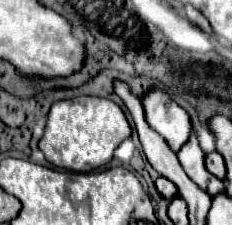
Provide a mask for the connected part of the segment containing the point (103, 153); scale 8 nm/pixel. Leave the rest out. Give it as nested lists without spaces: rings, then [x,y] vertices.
[[[77,96],[71,100],[59,100],[51,106],[45,134],[39,142],[45,158],[57,168],[89,172],[97,170],[113,158],[113,150],[131,136],[131,126],[121,106],[113,100],[97,96]]]

